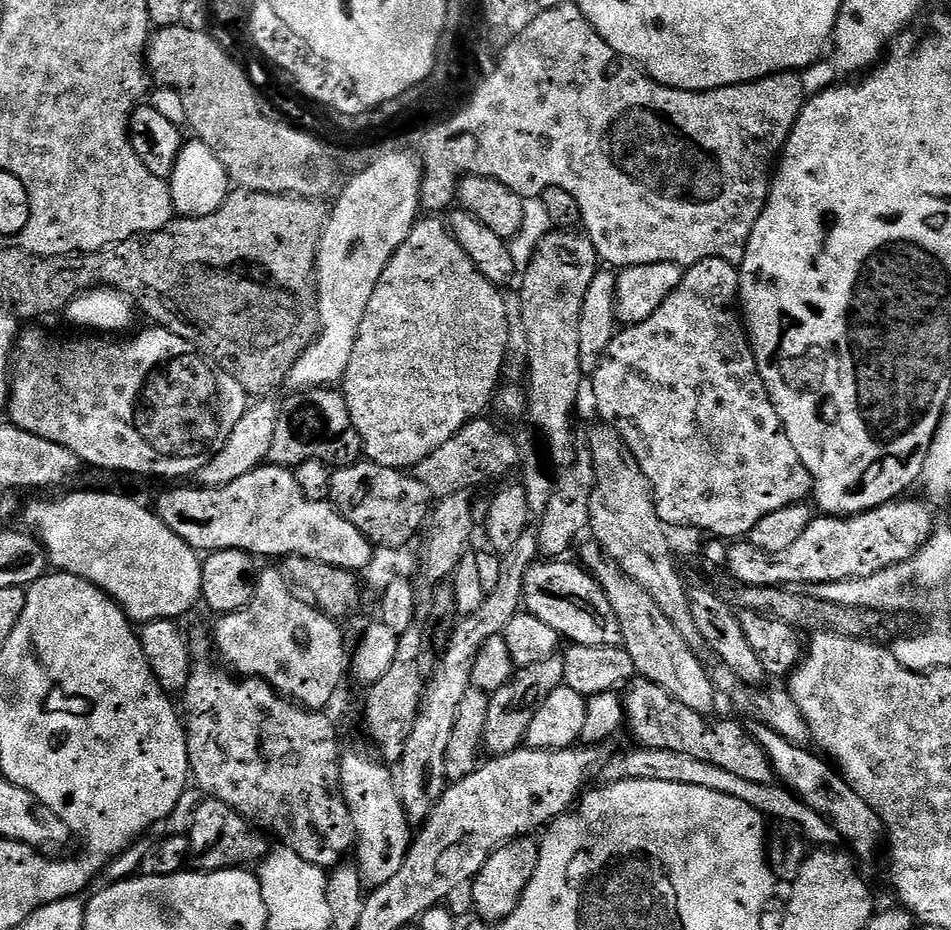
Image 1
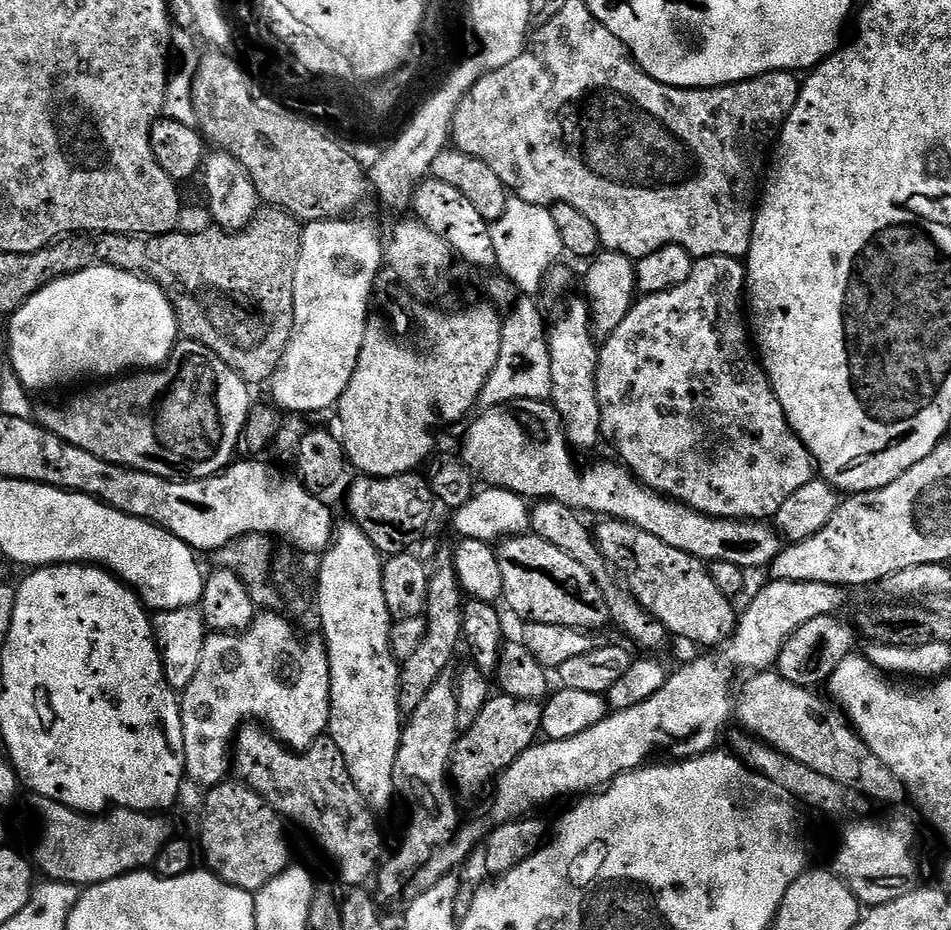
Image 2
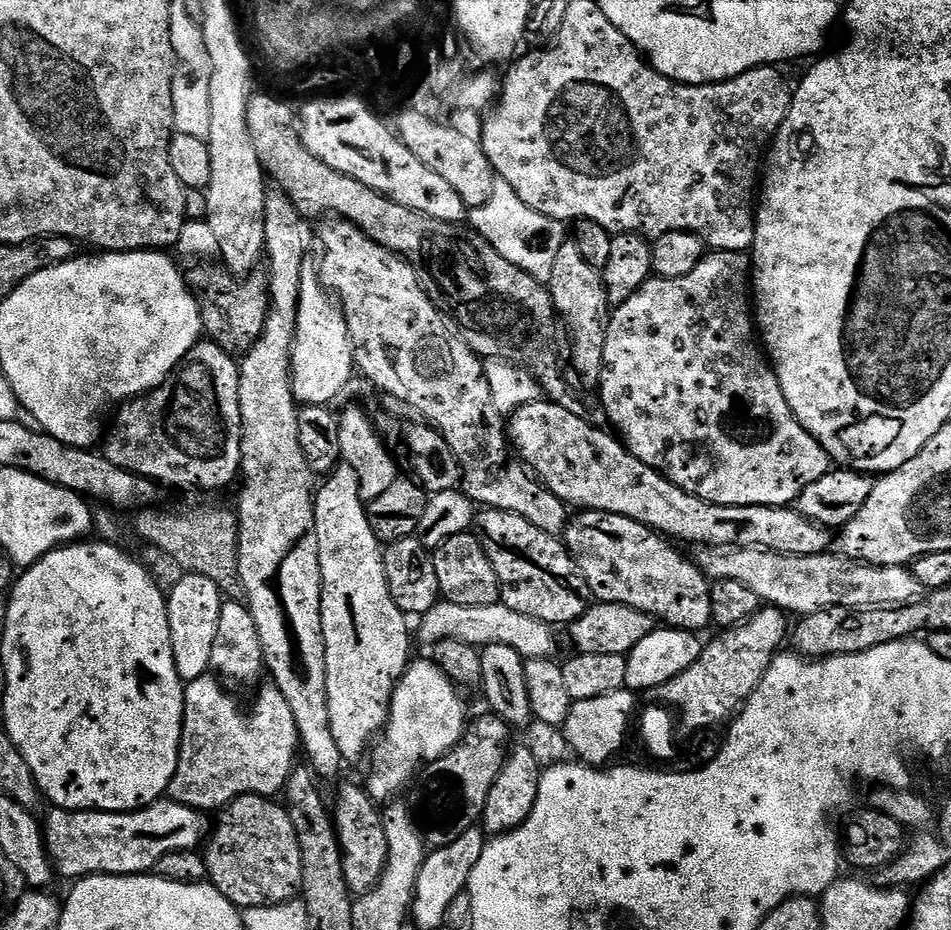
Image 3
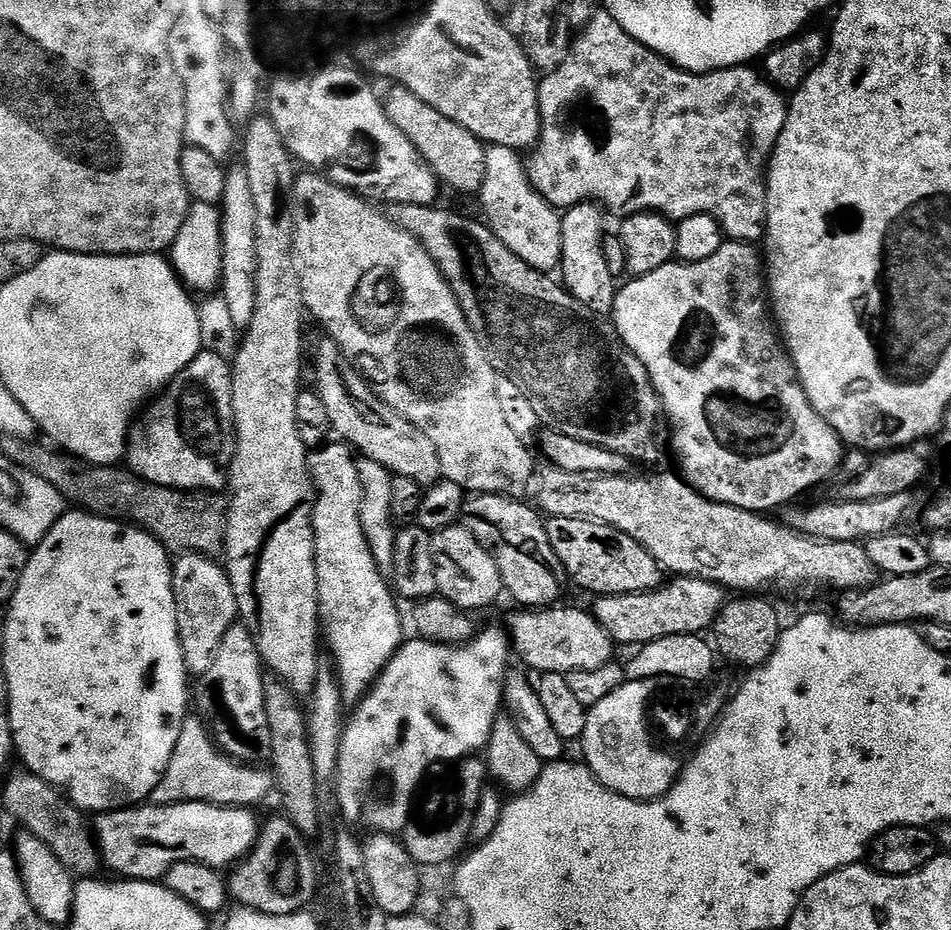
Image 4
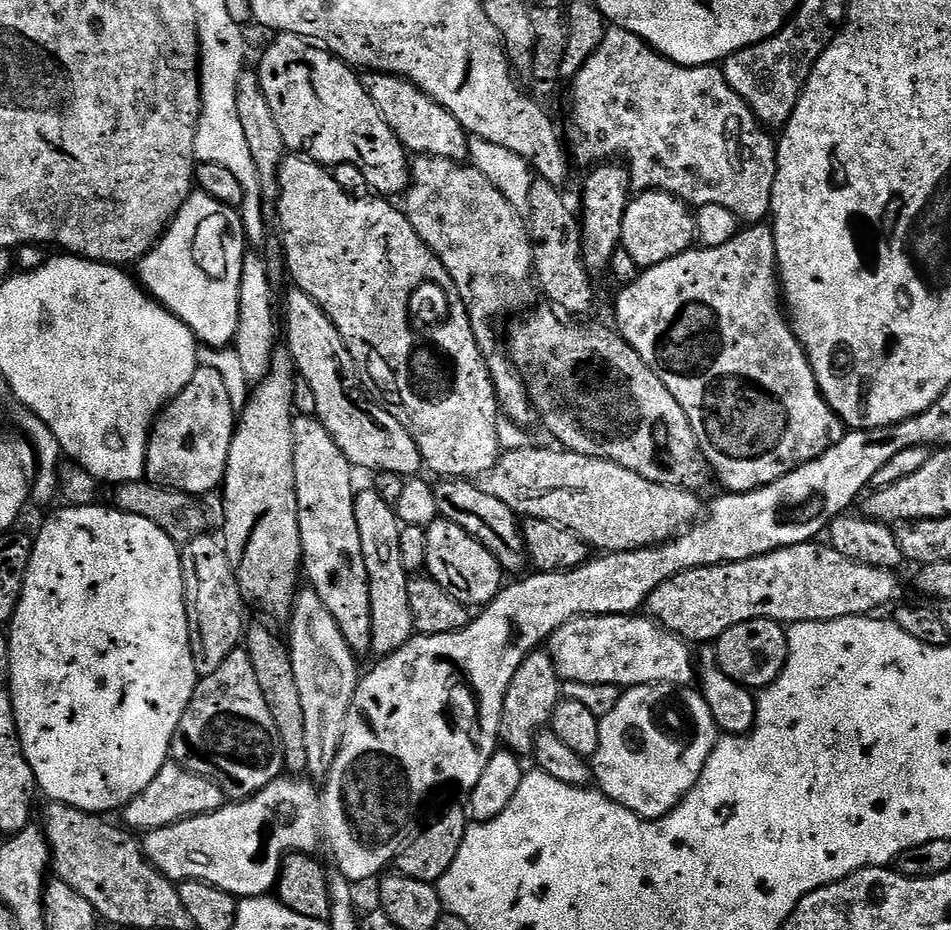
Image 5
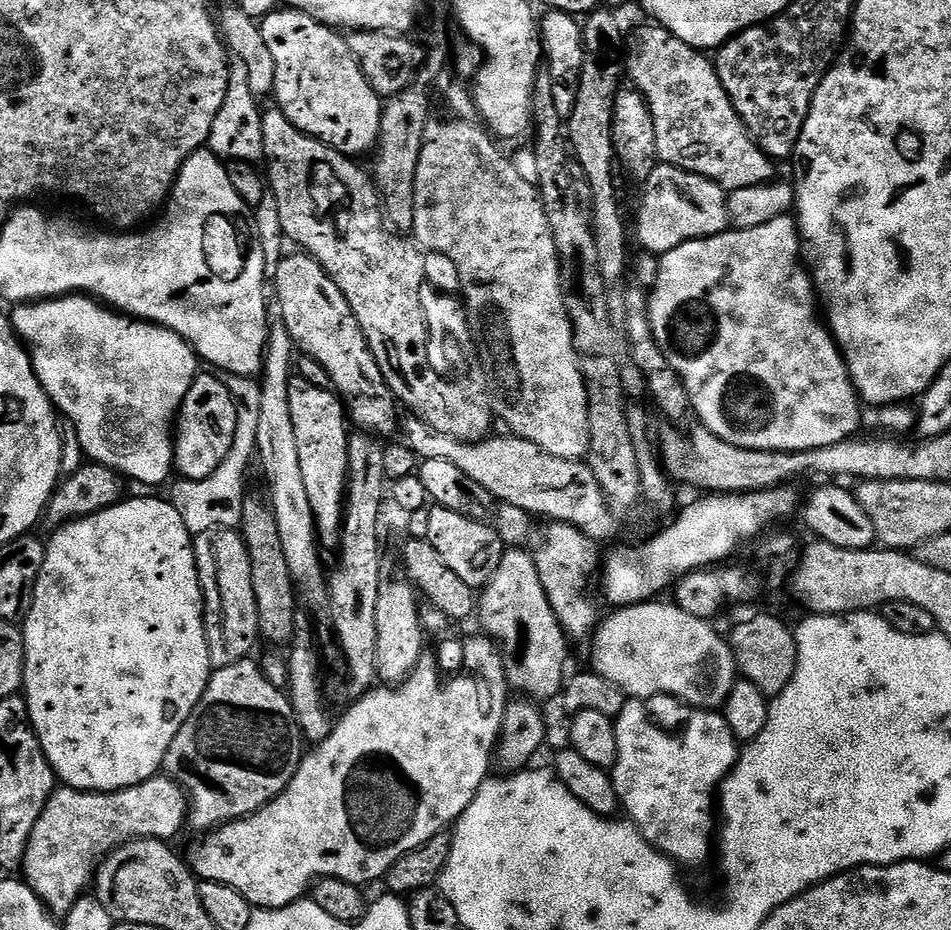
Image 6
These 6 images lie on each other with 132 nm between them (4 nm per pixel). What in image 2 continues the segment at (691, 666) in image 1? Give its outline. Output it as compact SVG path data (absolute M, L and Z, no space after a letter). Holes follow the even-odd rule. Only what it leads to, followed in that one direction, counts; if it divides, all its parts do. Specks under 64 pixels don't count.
M541 500L533 503L530 508L532 514L532 522L530 525L531 535L542 538L546 542L550 542L550 546L558 546L558 550L562 550L566 554L570 554L570 558L574 558L574 562L586 566L586 570L590 570L590 574L596 579L596 585L602 590L602 594L606 598L606 606L608 607L609 621L624 636L629 636L634 643L640 648L645 648L645 653L656 654L656 651L663 646L667 640L670 640L670 633L662 626L662 622L649 614L644 607L641 606L627 587L618 583L617 577L614 575L613 569L610 567L604 555L598 550L596 538L591 527L587 528L583 524L581 513L576 509L559 504L556 500Z

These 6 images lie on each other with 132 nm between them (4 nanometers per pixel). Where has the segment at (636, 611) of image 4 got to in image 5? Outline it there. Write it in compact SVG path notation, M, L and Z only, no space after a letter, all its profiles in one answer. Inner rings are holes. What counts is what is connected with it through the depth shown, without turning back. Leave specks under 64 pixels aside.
M809 542L789 548L779 548L768 552L765 556L755 556L733 564L714 564L711 568L686 570L662 582L662 586L658 586L654 594L650 594L646 605L647 615L683 640L693 645L704 646L709 642L715 642L722 634L726 634L730 626L738 626L738 622L766 618L791 626L802 622L841 620L847 616L879 613L876 612L879 608L884 608L888 603L891 605L901 599L900 580L893 569L866 566L862 562L846 558L846 554L838 554L838 550L827 543L824 543L825 545L820 543Z

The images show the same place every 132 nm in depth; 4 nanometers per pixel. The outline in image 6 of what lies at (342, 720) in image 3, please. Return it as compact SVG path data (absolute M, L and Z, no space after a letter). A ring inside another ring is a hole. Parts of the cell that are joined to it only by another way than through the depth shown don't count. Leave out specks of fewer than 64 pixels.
M296 378L288 386L288 394L290 418L294 422L294 438L298 441L298 459L302 466L302 486L306 486L306 498L310 498L318 540L323 547L325 544L326 547L335 549L339 545L344 522L350 428L339 395L325 388Z

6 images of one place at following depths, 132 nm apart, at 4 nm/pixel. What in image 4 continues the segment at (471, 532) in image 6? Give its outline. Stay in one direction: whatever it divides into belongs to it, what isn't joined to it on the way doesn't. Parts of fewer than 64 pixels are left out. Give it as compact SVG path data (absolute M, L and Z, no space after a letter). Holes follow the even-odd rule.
M463 526L444 528L432 533L432 553L434 554L434 574L436 591L454 602L460 608L488 608L499 596L502 596L502 585L498 566L494 558L480 545L478 538L470 534Z

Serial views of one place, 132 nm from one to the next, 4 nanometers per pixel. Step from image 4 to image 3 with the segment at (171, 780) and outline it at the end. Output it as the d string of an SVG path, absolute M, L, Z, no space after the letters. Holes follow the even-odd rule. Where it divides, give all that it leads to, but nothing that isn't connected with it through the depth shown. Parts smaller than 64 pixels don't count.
M209 674L187 681L178 766L167 790L167 795L175 803L209 814L208 812L215 813L224 808L237 796L276 798L283 793L293 768L298 764L298 753L301 751L300 735L298 726L294 726L294 713L286 703L286 698L282 698L275 686L267 687L257 694L256 705L249 712L243 712L239 702L228 693L231 691L215 675Z

